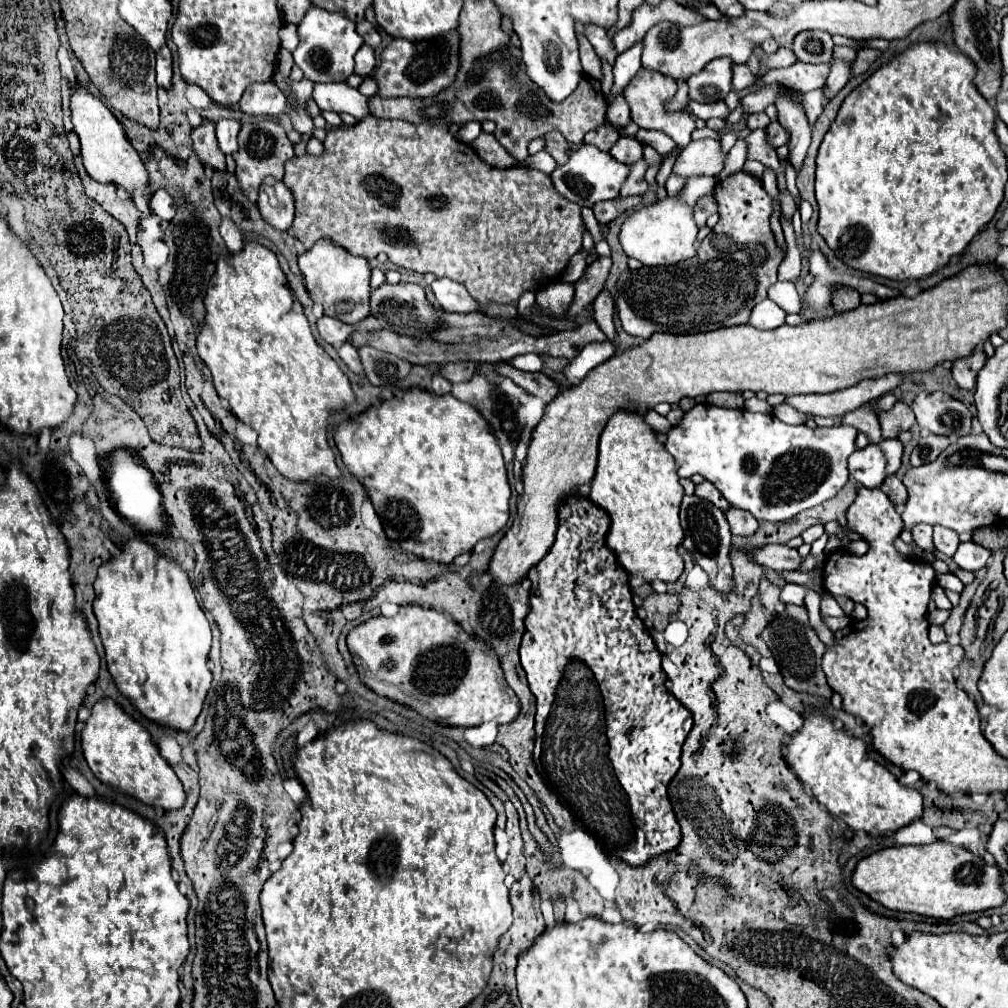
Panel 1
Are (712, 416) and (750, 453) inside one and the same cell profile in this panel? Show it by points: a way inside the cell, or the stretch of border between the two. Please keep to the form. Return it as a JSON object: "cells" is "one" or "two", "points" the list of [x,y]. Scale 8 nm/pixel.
{"cells":"one","points":[[730,426],[735,452]]}

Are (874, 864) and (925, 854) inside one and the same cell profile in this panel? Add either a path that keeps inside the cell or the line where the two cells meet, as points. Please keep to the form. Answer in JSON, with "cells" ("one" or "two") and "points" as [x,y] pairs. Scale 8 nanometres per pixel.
{"cells":"one","points":[[882,858]]}

